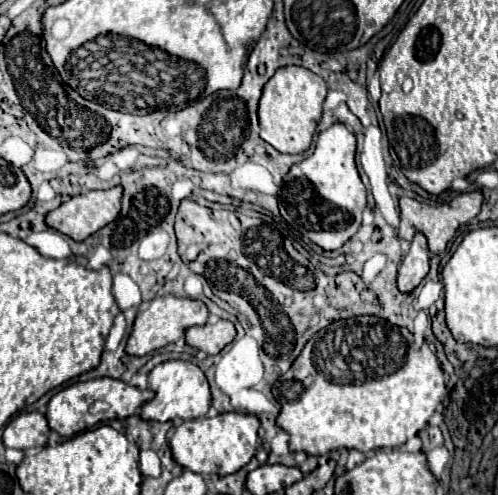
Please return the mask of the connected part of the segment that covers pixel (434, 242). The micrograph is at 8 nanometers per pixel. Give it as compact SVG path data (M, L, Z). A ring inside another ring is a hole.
M470 192L470 194L460 194L456 196L450 204L442 204L442 206L430 206L430 204L422 204L414 198L400 198L400 226L398 226L398 238L412 242L416 232L422 232L428 238L428 250L432 254L440 254L446 250L448 240L454 236L454 232L458 230L458 226L466 224L468 220L472 220L478 212L480 212L480 204L482 204L482 192Z

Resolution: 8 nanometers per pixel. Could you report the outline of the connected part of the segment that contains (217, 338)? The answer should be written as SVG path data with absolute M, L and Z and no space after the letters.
M220 320L218 324L194 326L186 330L186 342L206 354L218 354L236 336L236 328L230 320Z

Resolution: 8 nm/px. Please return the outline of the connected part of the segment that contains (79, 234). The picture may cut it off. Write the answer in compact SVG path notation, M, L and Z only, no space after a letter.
M122 186L72 196L46 216L46 224L76 242L82 242L118 216L120 198Z

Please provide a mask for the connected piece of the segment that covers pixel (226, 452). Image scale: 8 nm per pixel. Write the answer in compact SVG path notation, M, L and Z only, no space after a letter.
M226 412L216 418L196 418L182 422L174 434L170 436L172 458L182 466L196 474L234 474L242 466L246 466L260 446L258 438L260 420L252 414Z

